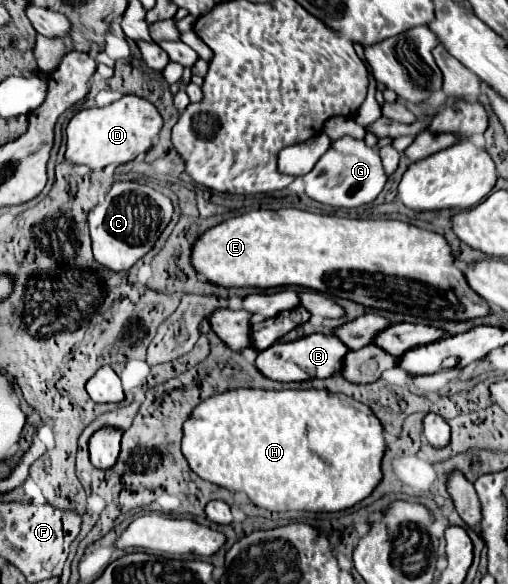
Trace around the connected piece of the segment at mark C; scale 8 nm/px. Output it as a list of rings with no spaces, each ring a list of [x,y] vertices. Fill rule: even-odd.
[[[115,182],[105,202],[95,206],[89,216],[89,232],[93,242],[93,256],[109,270],[129,270],[141,256],[145,256],[171,220],[173,204],[159,190],[137,182]]]

